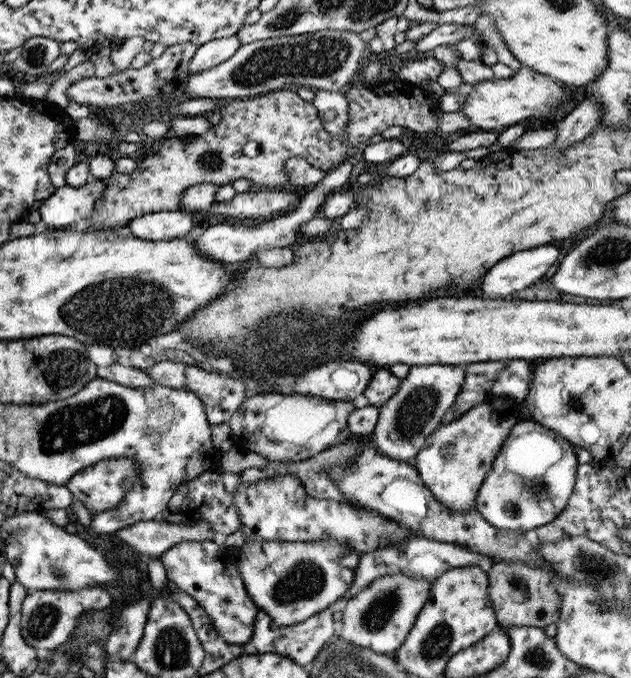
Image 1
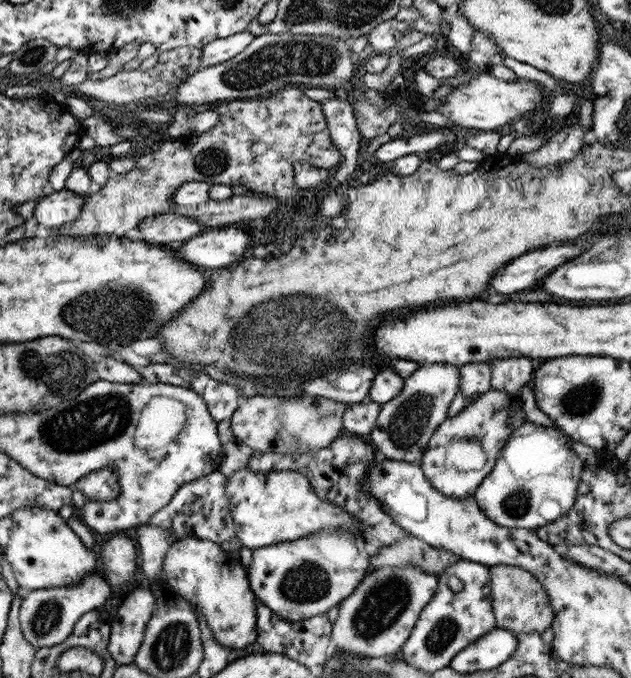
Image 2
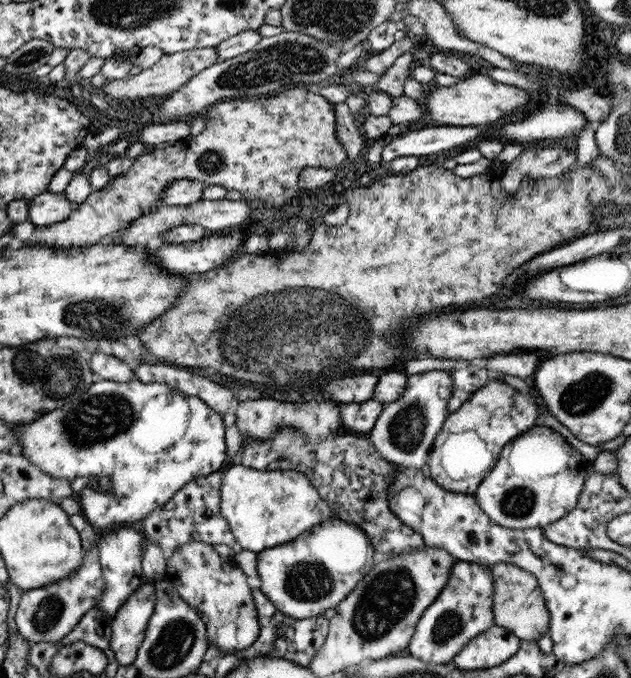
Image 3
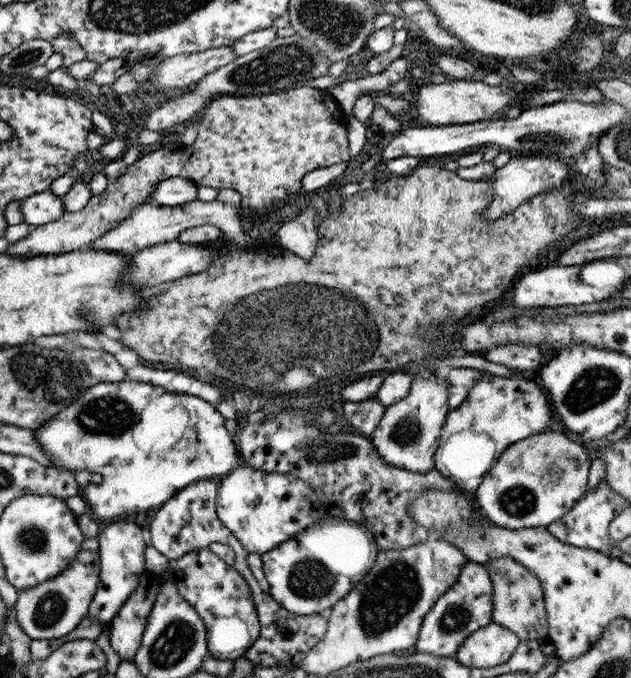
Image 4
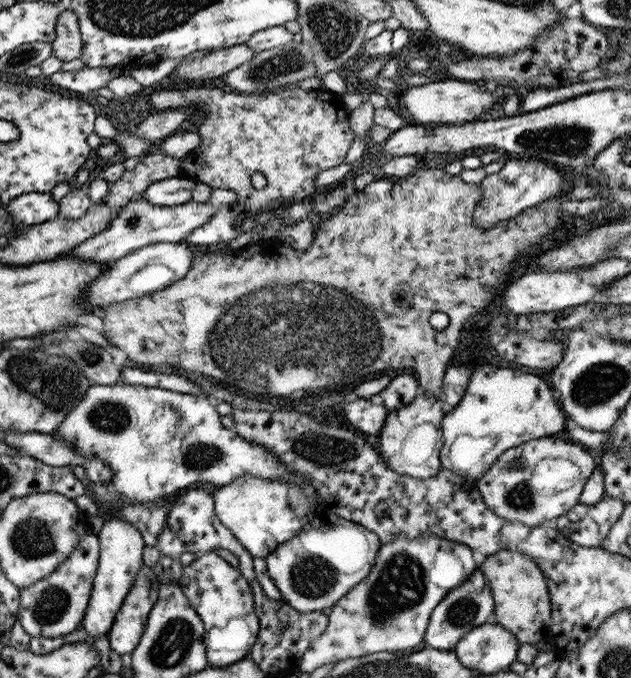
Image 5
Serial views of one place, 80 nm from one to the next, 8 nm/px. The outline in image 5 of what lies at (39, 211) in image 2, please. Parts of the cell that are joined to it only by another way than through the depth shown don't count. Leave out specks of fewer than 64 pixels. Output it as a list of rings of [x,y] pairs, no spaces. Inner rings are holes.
[[[27,192],[9,202],[6,212],[28,228],[57,217],[58,202],[53,200],[50,193]]]

